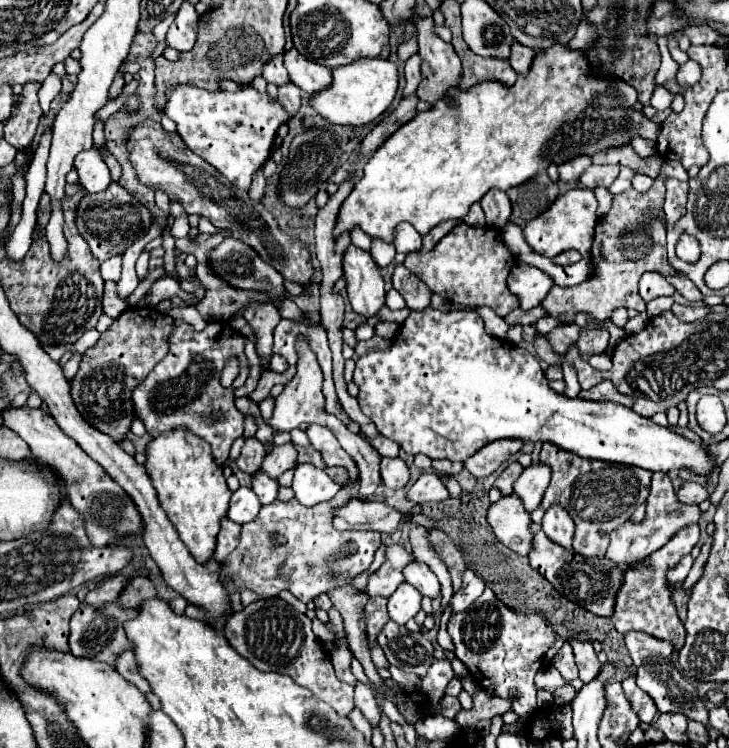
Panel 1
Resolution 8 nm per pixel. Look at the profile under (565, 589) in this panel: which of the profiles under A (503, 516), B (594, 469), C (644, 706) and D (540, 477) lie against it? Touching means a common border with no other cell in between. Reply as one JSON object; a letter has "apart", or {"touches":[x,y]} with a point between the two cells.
{"A":{"touches":[531,545]},"B":{"touches":[586,556]},"C":"apart","D":"apart"}

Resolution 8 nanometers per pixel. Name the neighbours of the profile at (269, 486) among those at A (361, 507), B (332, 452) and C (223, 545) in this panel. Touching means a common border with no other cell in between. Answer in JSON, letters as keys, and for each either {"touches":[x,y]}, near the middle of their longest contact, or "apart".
{"A":"apart","B":"apart","C":"apart"}

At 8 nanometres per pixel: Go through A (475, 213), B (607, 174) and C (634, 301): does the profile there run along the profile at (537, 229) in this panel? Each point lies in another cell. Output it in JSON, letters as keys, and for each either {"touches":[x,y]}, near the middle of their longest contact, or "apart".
{"A":"apart","B":{"touches":[585,187]},"C":{"touches":[593,238]}}

